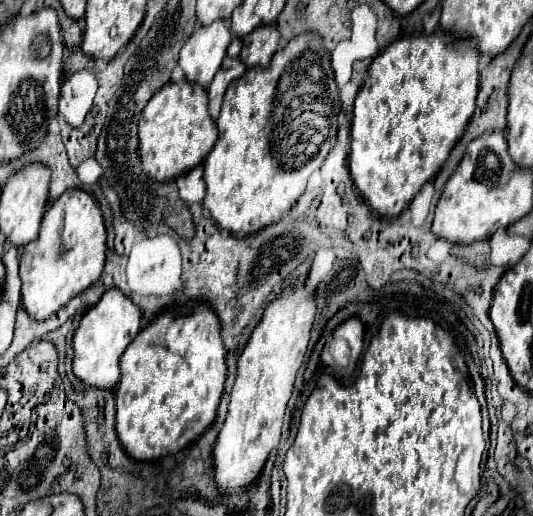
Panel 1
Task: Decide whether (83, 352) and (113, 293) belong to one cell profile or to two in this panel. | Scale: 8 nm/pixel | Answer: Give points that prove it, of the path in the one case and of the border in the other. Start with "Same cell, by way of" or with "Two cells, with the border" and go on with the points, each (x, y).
Same cell, by way of (108, 328)

